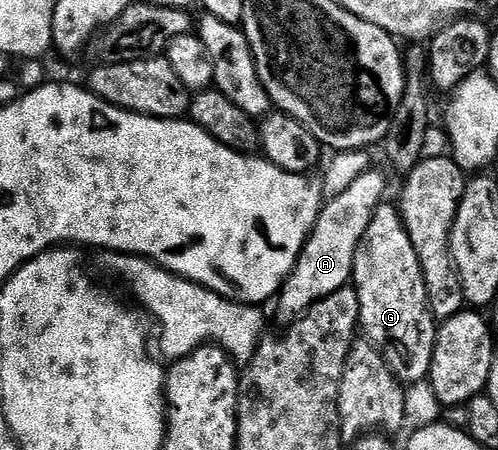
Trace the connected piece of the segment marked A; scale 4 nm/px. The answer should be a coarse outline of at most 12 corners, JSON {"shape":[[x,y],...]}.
{"shape":[[375,169],[324,204],[277,294],[283,323],[351,281],[384,200]]}

